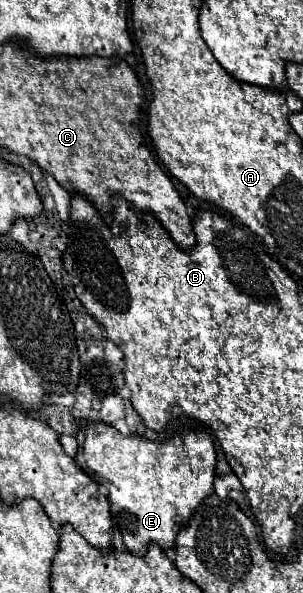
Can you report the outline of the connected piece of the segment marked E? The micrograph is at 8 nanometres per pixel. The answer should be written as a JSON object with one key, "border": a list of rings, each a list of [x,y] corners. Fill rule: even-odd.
{"border":[[[89,422],[79,430],[77,442],[79,450],[75,462],[79,466],[83,466],[85,462],[93,478],[105,488],[111,504],[113,522],[119,526],[125,546],[139,556],[145,554],[149,542],[155,542],[161,548],[173,548],[177,532],[191,520],[195,508],[203,502],[203,498],[213,492],[215,448],[211,436],[205,430],[183,428],[167,440],[149,440],[139,434],[123,436],[119,430],[103,422]]]}

